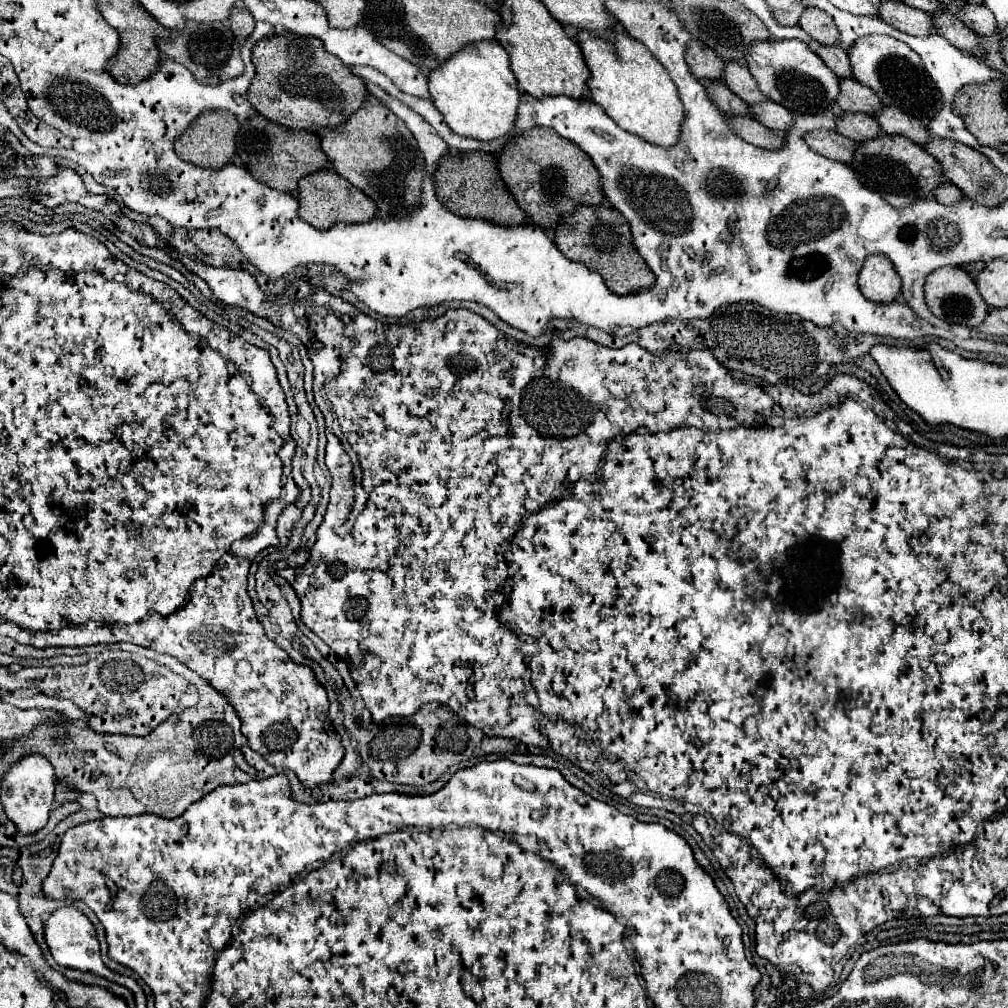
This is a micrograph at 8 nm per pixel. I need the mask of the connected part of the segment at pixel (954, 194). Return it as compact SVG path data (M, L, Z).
M941 183L941 187L933 191L933 197L943 205L951 205L957 203L957 199L961 199L961 191L953 183Z

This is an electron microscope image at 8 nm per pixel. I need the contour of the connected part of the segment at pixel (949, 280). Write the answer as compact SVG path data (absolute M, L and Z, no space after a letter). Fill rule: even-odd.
M941 267L933 271L925 281L925 301L929 309L947 323L963 323L963 325L975 327L989 313L989 305L979 295L973 279L959 267Z

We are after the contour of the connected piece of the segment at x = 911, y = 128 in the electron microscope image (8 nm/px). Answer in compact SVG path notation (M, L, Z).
M887 105L881 107L881 111L875 115L875 119L879 121L879 127L883 133L905 135L911 141L915 141L917 145L925 145L929 141L927 127L919 119L905 115L903 111L897 111L897 107L887 107Z

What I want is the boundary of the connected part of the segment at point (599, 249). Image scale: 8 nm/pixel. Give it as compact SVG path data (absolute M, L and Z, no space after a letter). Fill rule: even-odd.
M579 205L575 213L565 215L565 219L555 229L555 245L571 261L585 263L591 271L601 273L607 287L617 295L627 295L643 287L653 287L655 275L647 269L645 259L635 251L631 243L631 231L625 217L613 207L589 207Z

